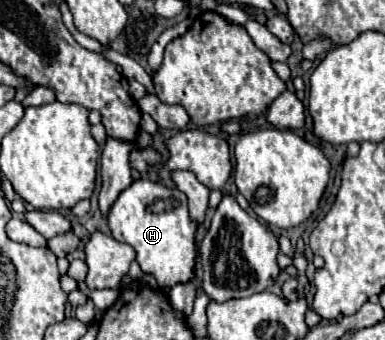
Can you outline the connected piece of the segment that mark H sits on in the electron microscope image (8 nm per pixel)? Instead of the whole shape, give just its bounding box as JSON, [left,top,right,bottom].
[107,180,199,288]

